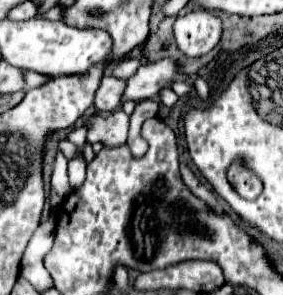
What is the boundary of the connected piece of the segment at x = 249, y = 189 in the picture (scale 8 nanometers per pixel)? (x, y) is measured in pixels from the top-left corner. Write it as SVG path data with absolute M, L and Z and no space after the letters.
M240 159L233 162L227 176L239 196L245 200L255 200L263 190L261 178L255 172L247 169Z

